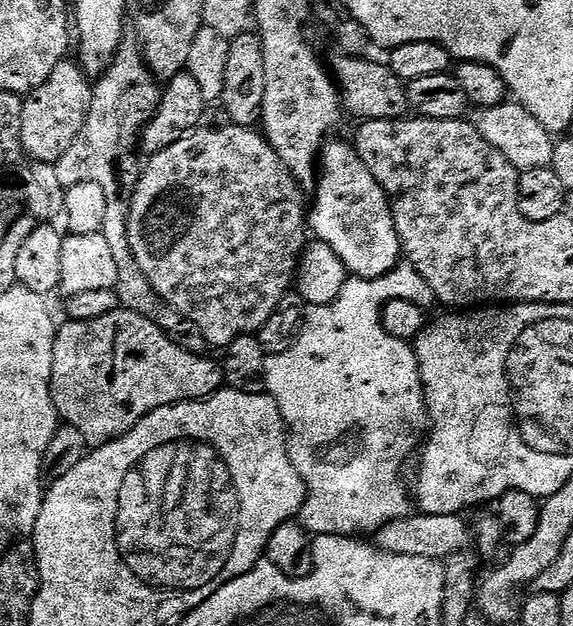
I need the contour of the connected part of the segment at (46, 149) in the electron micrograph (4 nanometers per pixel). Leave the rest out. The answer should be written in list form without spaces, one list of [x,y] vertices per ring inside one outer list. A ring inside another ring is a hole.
[[[64,60],[56,65],[50,77],[23,100],[23,111],[18,124],[23,149],[32,158],[54,165],[66,149],[74,145],[74,137],[78,137],[82,125],[86,125],[92,89],[93,84],[78,62]]]

